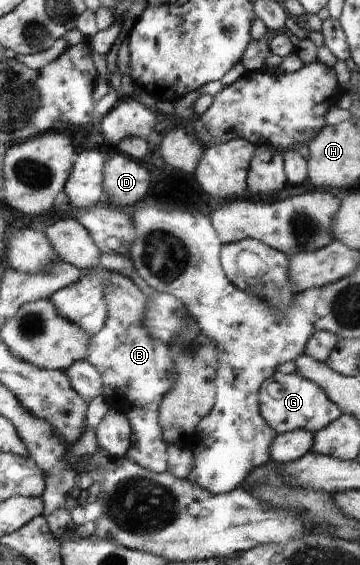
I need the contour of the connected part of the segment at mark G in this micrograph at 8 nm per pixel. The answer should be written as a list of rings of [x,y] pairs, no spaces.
[[[277,372],[260,389],[260,411],[268,425],[278,434],[294,430],[318,432],[342,415],[340,407],[328,398],[317,383],[300,374]]]

